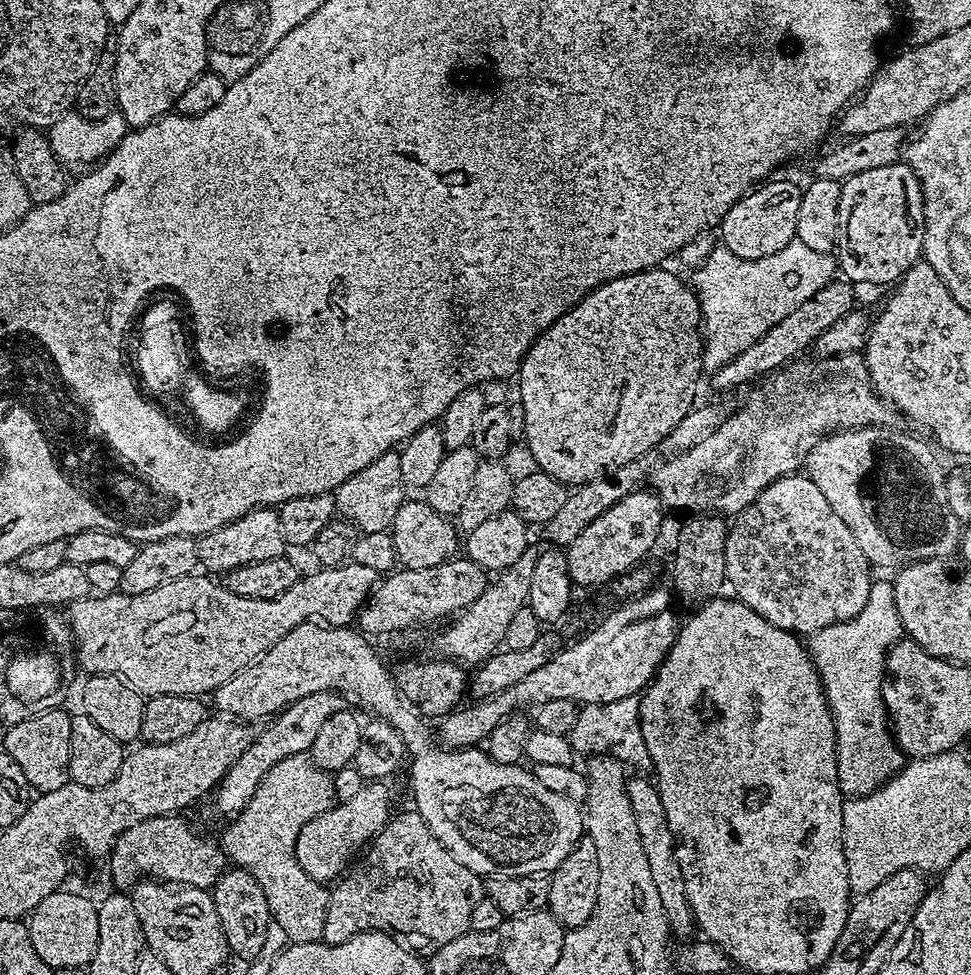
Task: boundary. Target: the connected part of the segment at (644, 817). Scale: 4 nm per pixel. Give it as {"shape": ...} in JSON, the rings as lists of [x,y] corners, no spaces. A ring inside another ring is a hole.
{"shape":[[[636,774],[630,780],[632,807],[636,810],[636,821],[640,827],[640,836],[644,839],[646,856],[650,858],[650,868],[654,870],[654,882],[658,885],[658,895],[662,898],[662,910],[666,910],[668,927],[680,938],[693,935],[696,928],[696,918],[692,913],[690,898],[686,892],[686,878],[682,874],[680,854],[676,842],[676,831],[670,826],[670,818],[666,818],[666,806],[662,806],[659,787],[644,774]],[[652,783],[652,784],[651,784]],[[689,935],[689,936],[688,936]]]}

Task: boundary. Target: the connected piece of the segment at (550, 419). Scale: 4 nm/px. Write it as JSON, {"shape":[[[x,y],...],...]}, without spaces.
{"shape":[[[664,266],[648,268],[645,272],[626,274],[598,285],[534,341],[532,349],[525,354],[524,361],[520,364],[518,381],[520,380],[520,400],[524,403],[522,436],[528,439],[528,452],[536,463],[533,465],[562,485],[589,484],[618,470],[618,466],[626,466],[626,462],[634,462],[639,456],[646,454],[646,450],[661,444],[670,434],[670,430],[674,430],[674,426],[678,426],[678,422],[682,422],[684,415],[692,411],[697,403],[696,391],[700,388],[700,375],[706,372],[700,299],[696,297],[689,281],[687,284],[682,277],[675,276],[666,269]]]}

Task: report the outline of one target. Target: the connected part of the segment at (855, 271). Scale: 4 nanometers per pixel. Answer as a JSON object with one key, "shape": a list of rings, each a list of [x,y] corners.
{"shape":[[[907,162],[862,170],[862,174],[854,174],[843,181],[840,189],[840,218],[842,240],[848,243],[848,252],[839,253],[838,268],[853,285],[895,285],[921,259],[924,250],[924,191],[920,188],[920,179],[915,170]]]}

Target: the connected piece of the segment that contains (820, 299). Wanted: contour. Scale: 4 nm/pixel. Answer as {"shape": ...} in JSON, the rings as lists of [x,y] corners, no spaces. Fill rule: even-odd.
{"shape":[[[847,279],[831,280],[818,290],[818,294],[814,294],[814,298],[806,298],[806,302],[802,302],[802,306],[798,306],[798,310],[790,310],[790,314],[786,314],[786,318],[782,318],[782,322],[778,322],[762,338],[758,338],[758,342],[754,342],[754,346],[750,346],[750,350],[744,350],[742,354],[738,354],[738,358],[728,362],[726,366],[715,369],[711,373],[713,386],[720,392],[728,392],[731,388],[740,388],[743,384],[750,383],[751,380],[759,381],[768,373],[803,357],[813,347],[816,339],[822,334],[826,334],[826,330],[830,330],[830,326],[834,326],[834,322],[838,322],[838,318],[842,318],[847,312],[852,311],[857,303],[856,296],[852,291],[854,291],[853,285]]]}

